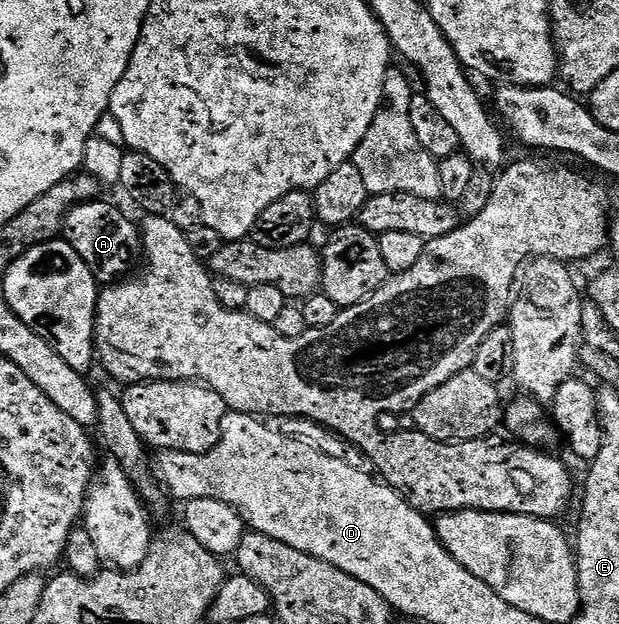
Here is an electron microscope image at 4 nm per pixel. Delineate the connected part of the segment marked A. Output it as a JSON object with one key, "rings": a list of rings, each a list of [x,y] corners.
{"rings":[[[97,198],[89,203],[78,203],[75,207],[70,207],[63,216],[61,239],[77,251],[100,284],[110,285],[132,270],[131,262],[135,255],[137,259],[141,251],[141,231],[137,223],[121,208],[103,202],[102,198]]]}

